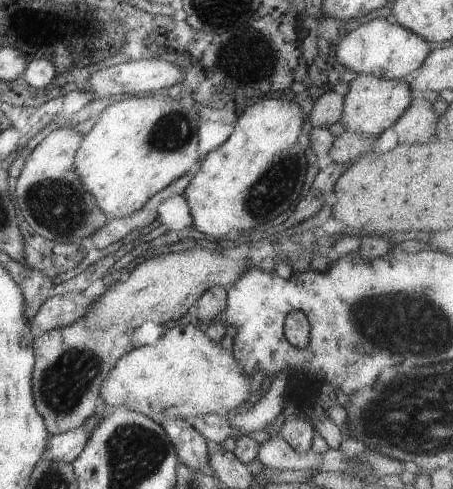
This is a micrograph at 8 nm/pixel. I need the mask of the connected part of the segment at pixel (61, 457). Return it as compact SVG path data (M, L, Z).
M83 426L67 433L49 436L42 457L48 462L71 463L86 446L90 433Z

